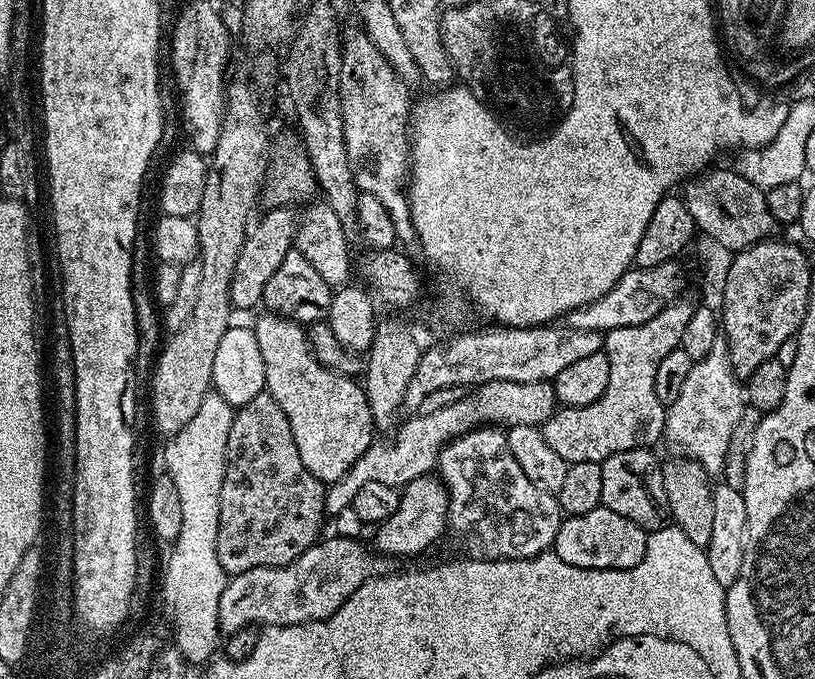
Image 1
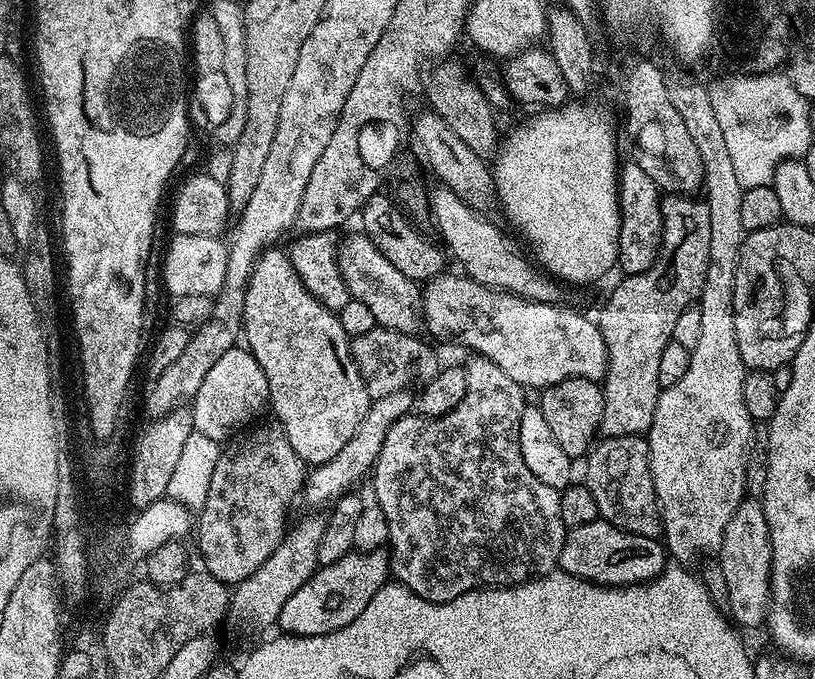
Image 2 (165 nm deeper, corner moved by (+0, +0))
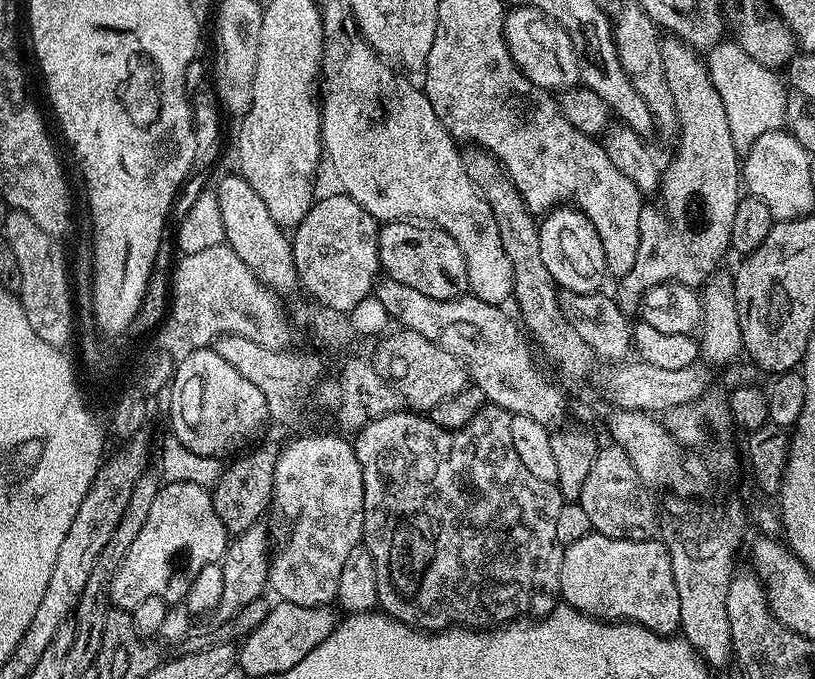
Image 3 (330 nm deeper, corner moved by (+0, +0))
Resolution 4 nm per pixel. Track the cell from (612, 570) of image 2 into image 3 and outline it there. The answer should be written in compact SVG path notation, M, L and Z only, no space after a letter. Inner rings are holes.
M590 531L562 551L560 600L598 621L632 621L650 631L672 636L680 626L678 586L674 586L671 554L659 539L623 540Z

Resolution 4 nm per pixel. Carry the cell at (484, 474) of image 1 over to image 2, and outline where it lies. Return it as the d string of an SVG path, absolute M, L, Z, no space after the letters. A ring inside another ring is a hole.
M473 355L471 359L472 361L467 361L463 365L466 370L466 395L463 396L462 402L458 402L458 406L454 406L450 414L438 418L419 414L409 414L398 418L398 422L390 426L370 473L372 492L376 495L373 496L374 502L380 507L382 514L386 514L386 526L390 528L387 547L390 549L391 575L414 594L435 604L450 602L462 594L473 592L475 588L507 588L509 584L525 584L527 580L535 580L538 576L544 576L559 565L564 545L566 529L562 522L560 492L546 486L546 482L534 478L530 466L526 466L522 458L520 423L522 422L522 410L526 406L525 389L521 388L518 382L514 382L510 374L503 372L502 366L494 366L490 358Z

